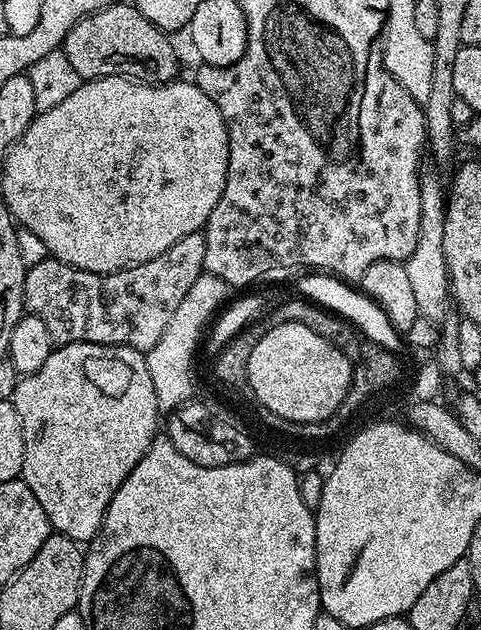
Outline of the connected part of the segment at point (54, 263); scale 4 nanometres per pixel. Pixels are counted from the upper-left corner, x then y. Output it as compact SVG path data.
M202 232L185 235L169 251L149 259L149 263L134 265L128 269L118 269L115 273L90 273L77 267L69 267L56 257L48 256L41 263L30 266L23 284L23 303L28 314L36 316L45 323L52 342L56 346L88 341L94 345L128 345L140 351L153 348L157 339L165 335L173 311L181 304L181 299L189 292L189 287L205 272L205 239Z

